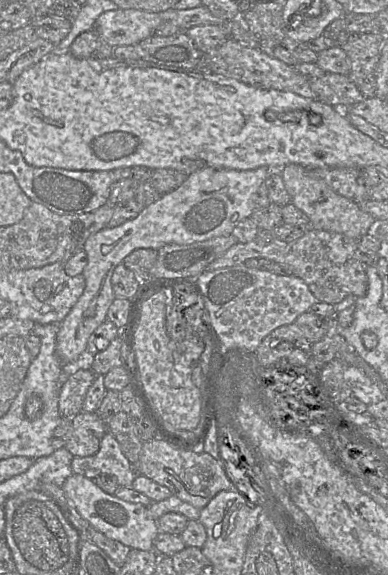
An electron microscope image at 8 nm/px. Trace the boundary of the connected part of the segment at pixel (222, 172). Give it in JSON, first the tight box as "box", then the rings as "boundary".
{"box":[56,166,270,375],"boundary":[[[266,166],[250,170],[208,167],[195,171],[178,188],[144,207],[134,219],[114,228],[107,227],[89,236],[83,247],[83,251],[88,257],[88,263],[82,272],[86,286],[70,313],[61,322],[56,337],[56,352],[63,364],[64,375],[71,374],[78,365],[84,362],[84,352],[90,335],[107,320],[107,311],[116,298],[111,284],[112,274],[127,255],[141,248],[158,250],[167,244],[192,244],[215,237],[232,235],[236,225],[250,218],[255,211],[253,195],[269,175],[270,169]]]}

